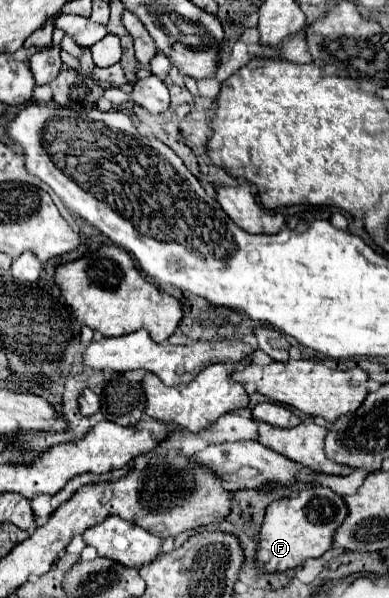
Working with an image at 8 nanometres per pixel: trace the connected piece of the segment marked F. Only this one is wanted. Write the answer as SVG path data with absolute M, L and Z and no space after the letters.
M327 487L301 491L295 499L279 499L267 507L267 515L259 533L257 561L265 571L285 571L303 565L307 559L317 559L333 547L333 533L347 517L347 507L341 495Z

